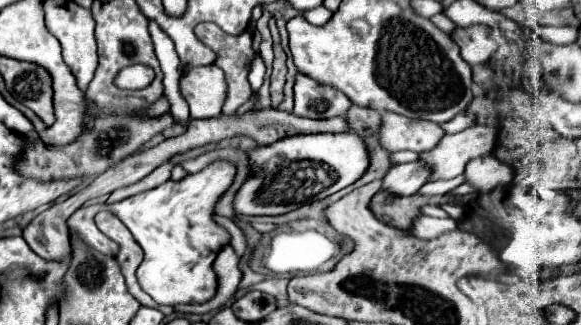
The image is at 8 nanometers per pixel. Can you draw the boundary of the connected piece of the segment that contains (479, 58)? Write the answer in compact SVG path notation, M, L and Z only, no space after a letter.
M457 27L453 33L453 41L461 49L461 57L469 65L479 65L489 61L489 57L497 51L499 43L503 41L503 33L491 27Z

